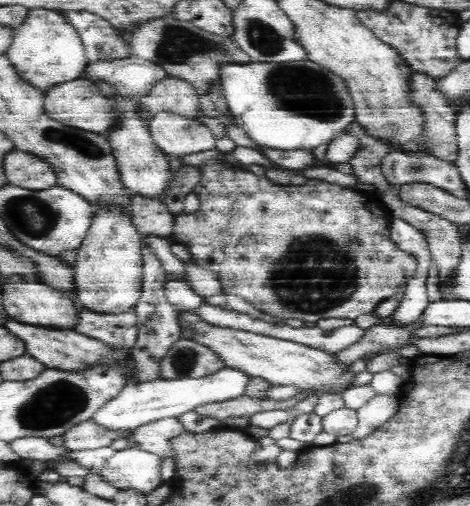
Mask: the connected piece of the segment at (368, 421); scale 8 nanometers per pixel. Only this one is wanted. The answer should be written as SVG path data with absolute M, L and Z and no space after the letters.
M397 393L376 394L357 411L358 424L351 433L354 439L363 438L369 432L377 430L383 422L387 422L400 406L400 396Z

